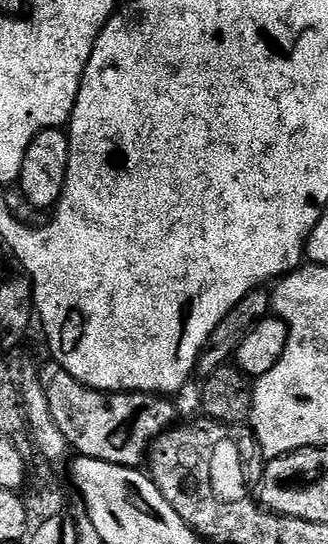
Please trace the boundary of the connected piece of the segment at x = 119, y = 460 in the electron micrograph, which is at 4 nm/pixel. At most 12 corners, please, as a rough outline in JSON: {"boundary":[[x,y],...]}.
{"boundary":[[39,368],[77,456],[140,469],[178,423],[172,399],[100,392]]}

